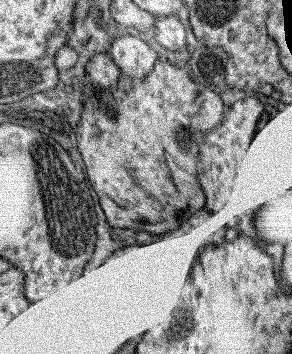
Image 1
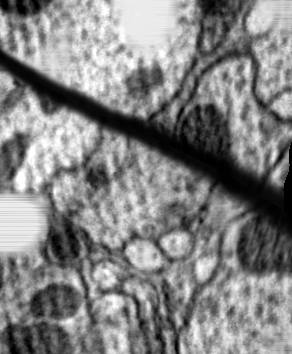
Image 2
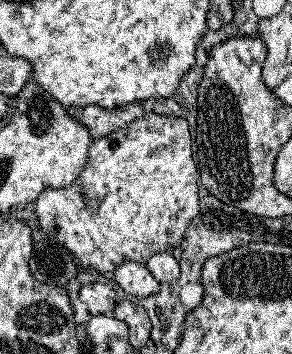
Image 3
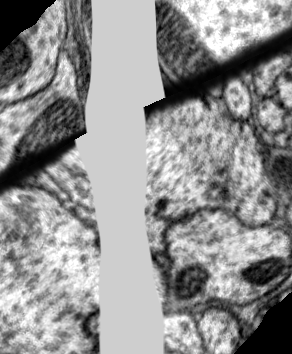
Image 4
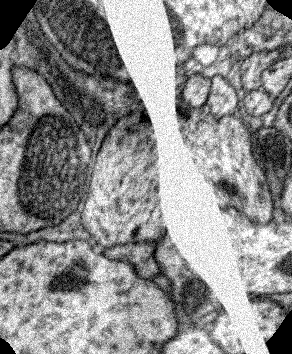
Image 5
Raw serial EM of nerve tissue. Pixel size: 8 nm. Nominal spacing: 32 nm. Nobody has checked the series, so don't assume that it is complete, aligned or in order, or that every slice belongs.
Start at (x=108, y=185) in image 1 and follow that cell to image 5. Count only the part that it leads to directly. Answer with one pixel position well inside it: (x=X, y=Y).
(x=147, y=177)

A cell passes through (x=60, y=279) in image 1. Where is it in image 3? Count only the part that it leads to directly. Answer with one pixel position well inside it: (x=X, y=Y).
(x=237, y=129)

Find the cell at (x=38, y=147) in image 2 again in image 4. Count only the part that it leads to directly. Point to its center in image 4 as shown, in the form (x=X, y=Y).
(x=215, y=256)

